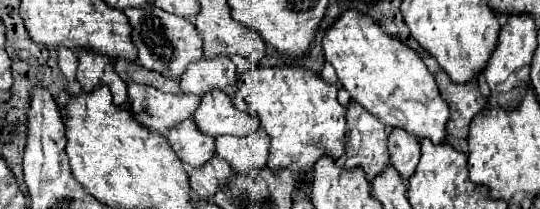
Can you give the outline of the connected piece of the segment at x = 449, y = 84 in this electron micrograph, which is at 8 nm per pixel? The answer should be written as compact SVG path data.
M442 70L438 72L436 82L452 112L448 134L456 138L468 138L470 122L488 106L488 100L478 92L478 82L472 80L468 84L454 84Z

